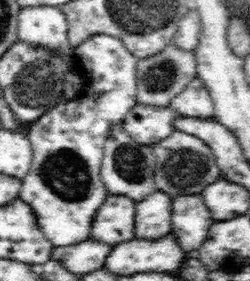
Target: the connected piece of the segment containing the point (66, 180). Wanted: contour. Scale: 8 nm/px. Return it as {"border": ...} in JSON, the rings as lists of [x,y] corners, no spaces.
{"border":[[[95,34],[81,43],[81,46],[74,47],[73,56],[79,68],[77,74],[84,85],[74,99],[54,106],[29,125],[27,136],[33,150],[32,166],[21,180],[17,195],[17,199],[32,207],[32,213],[37,216],[37,227],[54,247],[71,246],[89,239],[96,210],[109,195],[100,177],[105,141],[112,129],[122,123],[137,102],[138,58],[123,46],[121,39],[108,34]]]}

